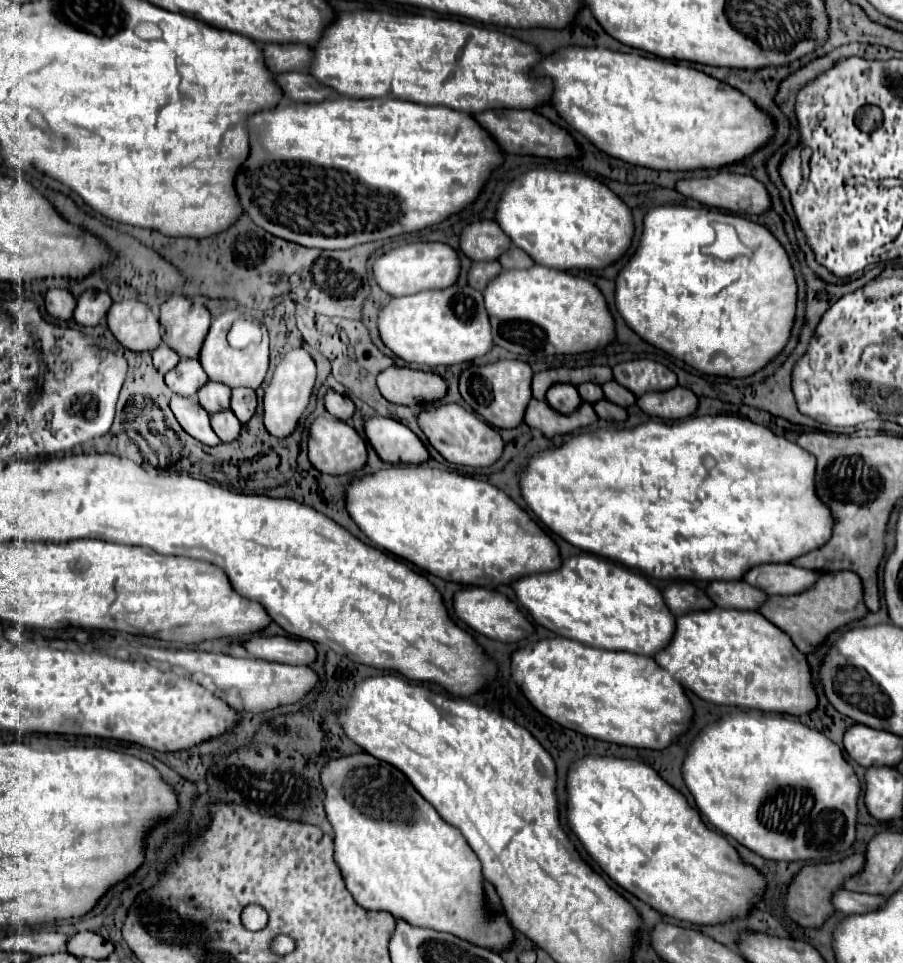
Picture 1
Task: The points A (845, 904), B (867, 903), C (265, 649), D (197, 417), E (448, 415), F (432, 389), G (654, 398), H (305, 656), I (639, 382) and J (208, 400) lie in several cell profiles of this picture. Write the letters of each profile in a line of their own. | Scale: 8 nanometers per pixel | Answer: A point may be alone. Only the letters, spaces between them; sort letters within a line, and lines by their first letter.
A B
C H
D
E
F
G
I
J

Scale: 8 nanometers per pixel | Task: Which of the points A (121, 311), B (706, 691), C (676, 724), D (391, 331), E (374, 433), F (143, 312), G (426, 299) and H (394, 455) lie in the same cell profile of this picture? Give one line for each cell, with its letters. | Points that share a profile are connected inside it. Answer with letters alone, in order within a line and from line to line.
A F
B
C
D G
E H

